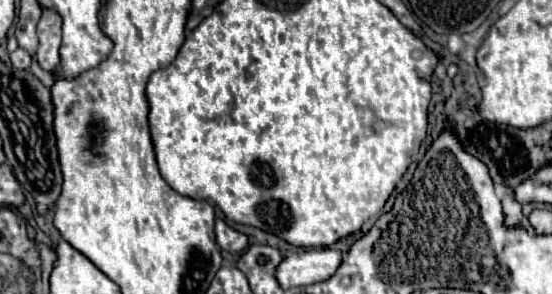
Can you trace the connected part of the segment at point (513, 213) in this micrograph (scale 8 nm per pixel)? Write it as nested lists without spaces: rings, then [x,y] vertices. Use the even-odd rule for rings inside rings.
[[[511,188],[507,190],[507,194],[505,194],[505,198],[503,198],[501,204],[503,204],[503,224],[505,226],[519,226],[519,222],[523,218],[521,204],[517,204],[513,200],[513,190]]]

